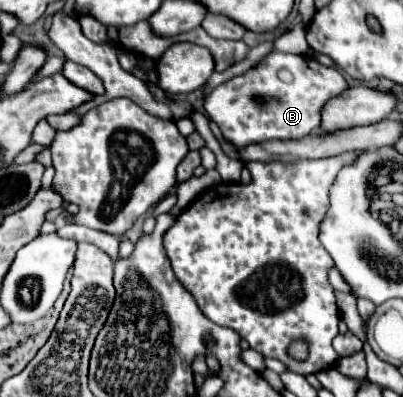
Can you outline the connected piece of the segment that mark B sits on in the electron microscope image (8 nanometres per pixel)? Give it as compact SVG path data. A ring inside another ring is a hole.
M270 52L248 72L216 86L204 98L204 110L236 148L266 140L296 140L320 126L324 104L346 88L348 82L336 68L326 68L310 56Z

